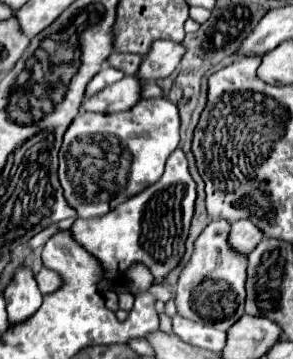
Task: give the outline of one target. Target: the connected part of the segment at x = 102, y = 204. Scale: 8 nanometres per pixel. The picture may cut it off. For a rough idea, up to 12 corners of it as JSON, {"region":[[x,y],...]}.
{"region":[[179,109],[81,113],[59,151],[79,217],[159,181]]}

